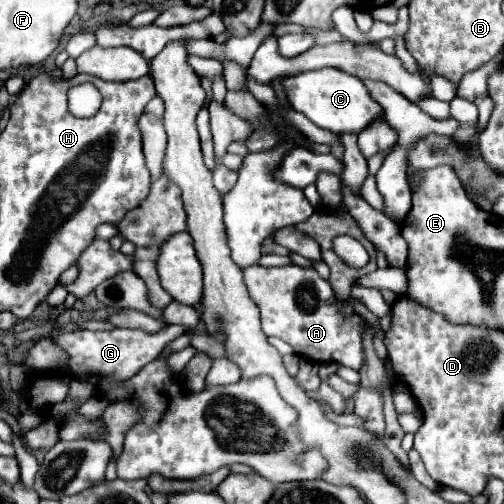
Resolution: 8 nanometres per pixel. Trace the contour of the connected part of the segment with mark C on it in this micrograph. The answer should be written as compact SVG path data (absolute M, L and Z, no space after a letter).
M318 68L300 72L296 76L288 76L282 80L288 104L296 110L308 116L316 126L330 130L334 134L342 132L360 132L364 130L374 118L382 114L382 106L372 100L366 86L362 82L338 68Z

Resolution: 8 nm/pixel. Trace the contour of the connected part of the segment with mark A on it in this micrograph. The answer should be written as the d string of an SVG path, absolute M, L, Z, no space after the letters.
M296 264L280 268L250 266L244 270L244 282L252 300L260 308L262 330L268 336L278 336L288 342L298 356L314 362L338 362L352 370L360 370L366 362L364 332L368 324L364 318L346 318L332 286L318 276L314 268L300 268Z

